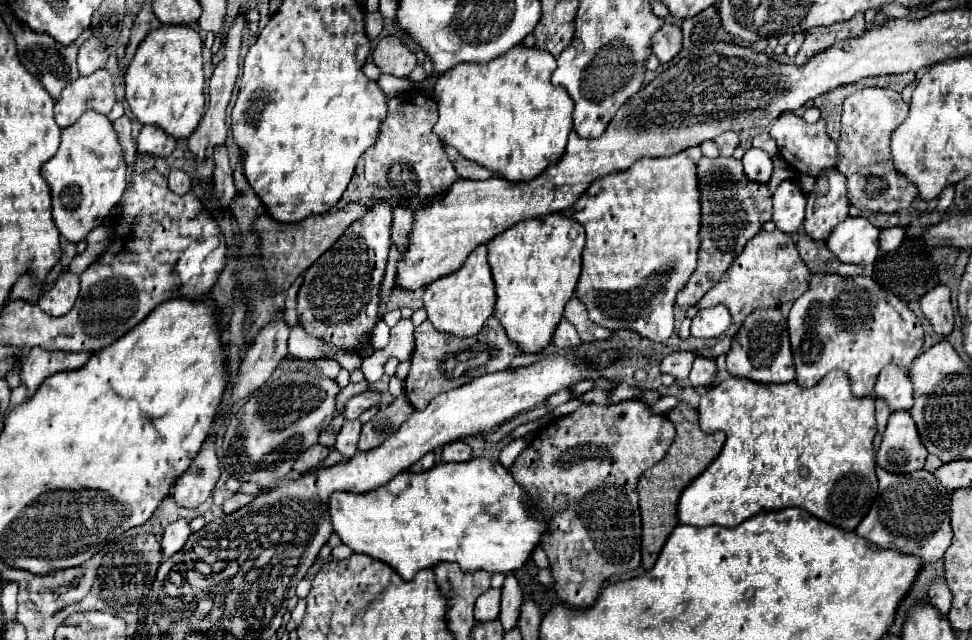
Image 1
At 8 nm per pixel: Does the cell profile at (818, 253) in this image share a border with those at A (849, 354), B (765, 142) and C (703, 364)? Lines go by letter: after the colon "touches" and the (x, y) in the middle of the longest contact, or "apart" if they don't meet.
A: touches (831, 272)
B: apart
C: apart

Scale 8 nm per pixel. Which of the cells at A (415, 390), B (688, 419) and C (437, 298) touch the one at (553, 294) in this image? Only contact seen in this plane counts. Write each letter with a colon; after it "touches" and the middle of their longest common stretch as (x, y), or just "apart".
A: touches (507, 332)
B: apart
C: touches (492, 277)

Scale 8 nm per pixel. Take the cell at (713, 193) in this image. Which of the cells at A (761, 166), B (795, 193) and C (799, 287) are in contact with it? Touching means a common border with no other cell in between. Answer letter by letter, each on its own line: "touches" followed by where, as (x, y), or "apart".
A: touches (748, 176)
B: touches (772, 206)
C: touches (729, 267)

